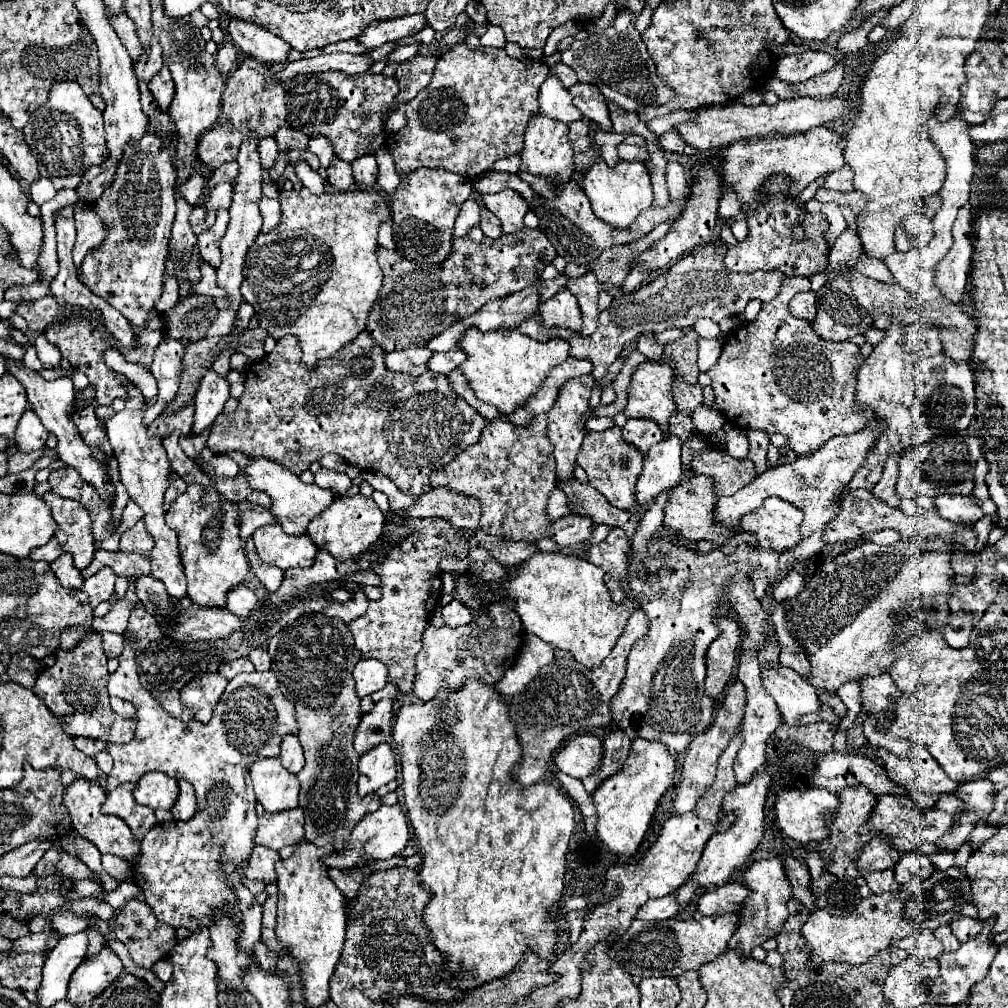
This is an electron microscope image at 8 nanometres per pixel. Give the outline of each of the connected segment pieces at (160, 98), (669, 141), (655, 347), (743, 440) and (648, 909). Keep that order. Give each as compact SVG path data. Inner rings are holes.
M162 66L162 70L148 82L148 88L150 88L152 96L156 98L158 106L162 110L166 110L170 106L170 100L174 98L174 82L172 82L170 70L166 66Z
M670 130L660 138L660 146L668 152L676 152L676 154L698 154L696 148L692 148L690 144L686 144L686 140L678 134L678 130Z
M642 334L642 336L638 338L638 350L640 350L644 356L648 356L648 358L658 360L658 356L662 356L664 346L662 346L660 342L656 342L656 340L652 338L652 334Z
M730 424L724 425L726 432L726 450L736 459L747 459L749 453L749 442L745 433L745 430L740 428L734 428Z
M672 892L670 896L648 900L638 910L636 918L640 918L640 920L666 920L676 914L678 914L678 900L676 900L676 892Z

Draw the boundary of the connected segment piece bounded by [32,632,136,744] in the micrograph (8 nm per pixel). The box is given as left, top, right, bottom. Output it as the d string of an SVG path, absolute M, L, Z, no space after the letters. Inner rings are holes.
M92 632L86 634L72 650L56 652L56 662L52 668L46 668L36 684L34 694L40 696L46 706L56 714L62 716L66 734L70 736L86 736L86 738L98 738L112 744L126 744L134 738L136 718L122 718L110 708L108 692L106 692L106 654L102 650L102 634Z

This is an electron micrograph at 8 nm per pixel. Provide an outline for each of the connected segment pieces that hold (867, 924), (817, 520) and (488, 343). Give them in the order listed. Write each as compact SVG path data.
M954 866L936 872L942 874L932 886L902 886L896 892L870 894L846 918L830 916L824 910L816 910L814 914L810 914L802 928L802 936L808 940L814 952L810 968L818 968L822 962L830 960L862 964L874 952L886 948L892 938L906 938L924 928L936 930L940 926L948 926L954 918L960 916L962 906L972 902L970 878L964 874L964 870Z
M878 420L876 424L866 426L858 432L854 432L854 434L834 436L832 440L828 440L820 450L816 450L810 456L802 456L792 464L782 464L782 466L770 468L770 470L758 474L756 480L752 480L746 488L736 492L734 496L722 496L720 498L718 508L716 508L718 518L726 524L738 524L740 516L758 508L768 496L780 496L782 500L792 502L794 506L798 506L804 512L804 522L802 522L804 540L796 548L792 548L790 554L782 556L782 564L788 564L790 560L798 560L798 562L808 560L810 556L814 556L826 544L822 536L824 536L826 526L840 512L842 492L852 482L854 474L862 468L862 464L866 462L868 450L874 448L874 444L882 436L882 432L886 432L886 428L888 428L886 422Z
M516 330L466 332L460 350L468 354L466 362L460 364L460 370L468 378L474 394L478 400L496 406L504 416L510 416L514 410L522 408L538 392L550 370L570 356L568 342L562 338L536 342Z

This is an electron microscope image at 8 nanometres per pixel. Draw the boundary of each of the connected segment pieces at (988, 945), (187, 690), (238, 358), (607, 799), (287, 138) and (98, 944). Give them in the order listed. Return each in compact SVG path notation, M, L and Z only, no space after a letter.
M986 920L983 923L984 927L980 936L976 936L972 940L968 940L966 944L960 944L960 948L956 952L942 952L938 956L938 962L940 962L940 976L936 978L936 984L932 984L932 980L928 982L930 984L930 992L934 996L934 1002L936 1004L960 1004L964 1002L968 996L970 996L970 990L974 986L974 982L982 980L982 976L986 976L994 956L996 956L996 944L990 940L990 932L992 932L992 926L994 922L992 920Z
M202 672L180 690L182 706L190 708L194 718L198 718L200 722L208 722L214 704L220 700L226 684L228 680L222 678L218 672Z
M236 352L231 355L230 358L230 368L244 373L246 367L250 365L249 359L242 353Z
M644 738L632 740L632 752L626 764L610 780L604 780L602 786L594 792L592 800L598 814L598 836L602 844L614 854L636 854L652 814L656 810L662 794L672 786L672 776L676 770L676 756L666 752L666 746L660 742L648 742Z
M280 128L276 132L276 142L280 152L286 152L288 148L296 148L296 150L304 150L308 144L308 136L302 130L290 130L290 128Z
M88 928L86 932L88 932L88 936L90 936L90 948L88 948L88 956L90 956L90 954L98 952L98 950L104 946L104 936L102 936L100 932L92 930L92 928Z

